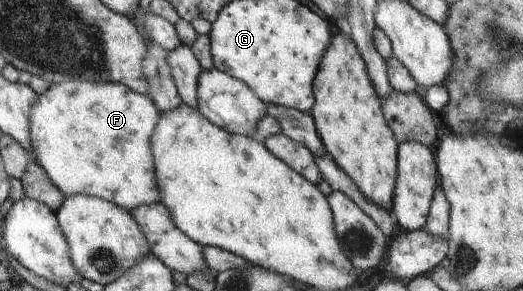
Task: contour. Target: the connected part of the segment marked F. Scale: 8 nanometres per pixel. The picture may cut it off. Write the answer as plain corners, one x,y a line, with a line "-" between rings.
70,79
50,86
30,107
28,129
33,155
50,182
65,197
75,194
99,197
131,212
136,207
160,201
151,149
152,133
159,117
157,107
148,96
121,83

